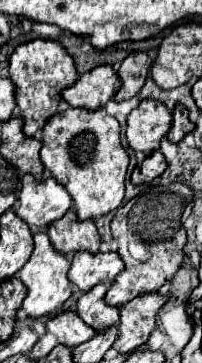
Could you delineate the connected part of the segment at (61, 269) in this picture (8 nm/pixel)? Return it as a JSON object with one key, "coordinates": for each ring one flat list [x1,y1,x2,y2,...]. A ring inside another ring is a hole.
{"coordinates":[[34,231,32,235,34,239,34,251,28,259,28,263,16,273,16,277,26,285,28,295,22,303,22,309,26,311,28,317,38,319,44,315,50,315,54,311,58,311,72,295,72,283,68,281,68,269,70,269,70,257,56,253,50,245,50,239,46,235,46,231]]}

